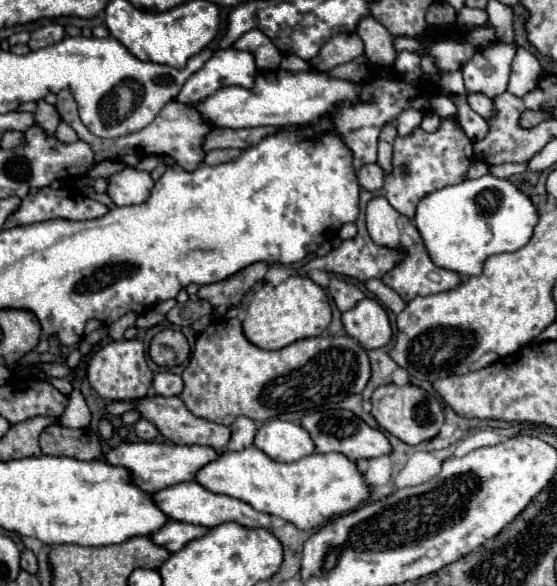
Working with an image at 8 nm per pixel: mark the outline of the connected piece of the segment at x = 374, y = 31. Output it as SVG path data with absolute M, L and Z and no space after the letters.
M365 17L359 21L357 35L363 39L365 55L371 63L389 65L395 61L397 51L393 49L393 35L373 17Z

